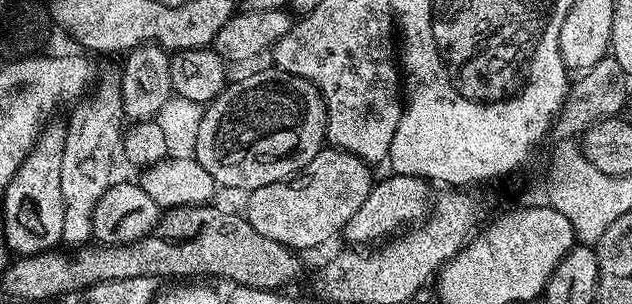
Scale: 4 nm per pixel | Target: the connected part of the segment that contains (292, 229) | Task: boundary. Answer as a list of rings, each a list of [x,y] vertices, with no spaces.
[[[322,149],[299,174],[251,191],[247,195],[247,220],[254,232],[293,252],[312,250],[339,235],[350,216],[362,208],[374,185],[374,177],[368,170],[371,170],[369,163],[345,150]]]

